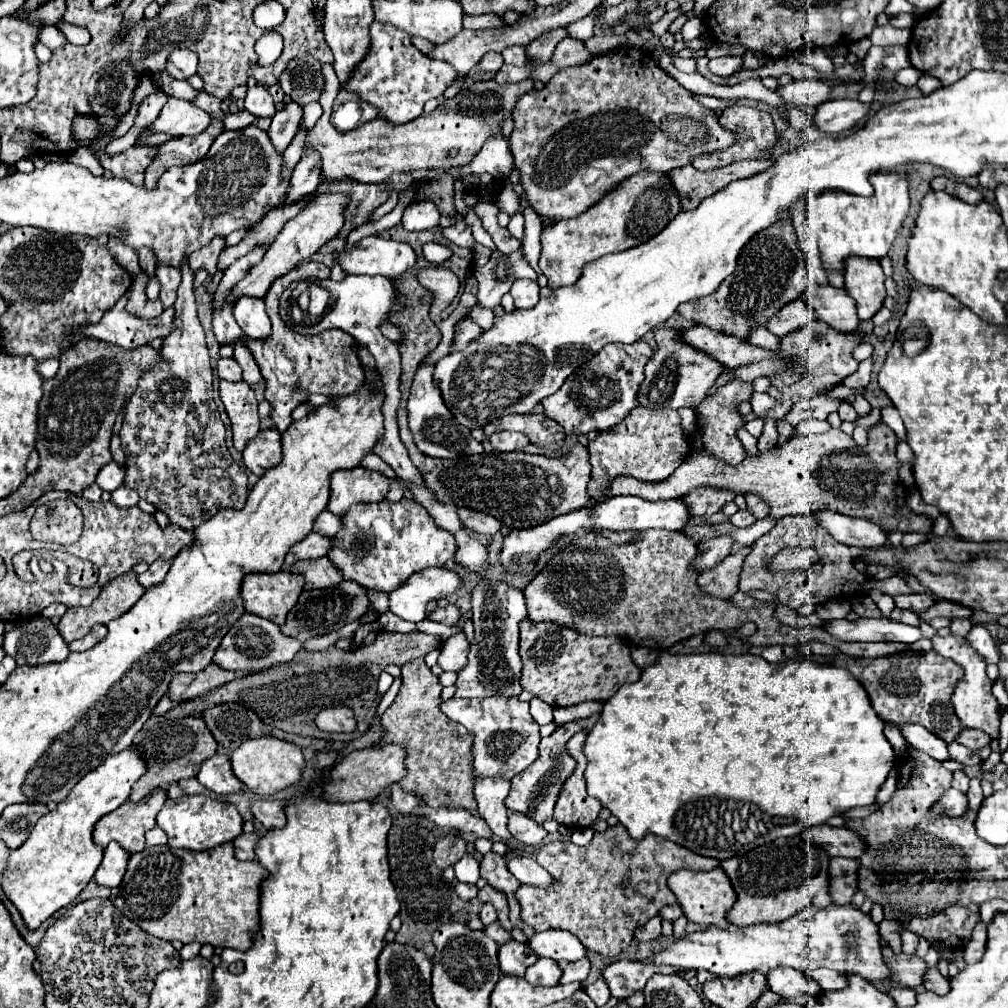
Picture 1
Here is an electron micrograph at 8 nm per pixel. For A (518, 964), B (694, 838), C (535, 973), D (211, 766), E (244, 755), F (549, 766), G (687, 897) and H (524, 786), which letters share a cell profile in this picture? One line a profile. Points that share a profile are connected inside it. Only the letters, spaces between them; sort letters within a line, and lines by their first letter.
A
B
C
D
E
F H
G

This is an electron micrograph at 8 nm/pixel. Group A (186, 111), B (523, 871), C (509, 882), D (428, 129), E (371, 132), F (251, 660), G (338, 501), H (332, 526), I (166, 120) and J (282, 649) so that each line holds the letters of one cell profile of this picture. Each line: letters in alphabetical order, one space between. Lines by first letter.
A I
B
C
D E
F J
G
H

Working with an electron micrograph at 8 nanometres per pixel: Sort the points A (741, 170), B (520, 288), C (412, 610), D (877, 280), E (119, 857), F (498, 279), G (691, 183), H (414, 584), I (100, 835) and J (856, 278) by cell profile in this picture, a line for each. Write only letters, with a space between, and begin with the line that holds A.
A G
B
C H
D J
E
F
I

